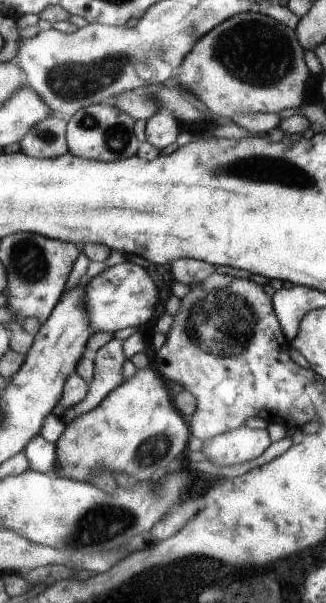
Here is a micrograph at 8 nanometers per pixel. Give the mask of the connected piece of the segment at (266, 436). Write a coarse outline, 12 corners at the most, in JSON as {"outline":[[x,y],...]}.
{"outline":[[240,426],[203,442],[222,467],[260,457],[271,433]]}

